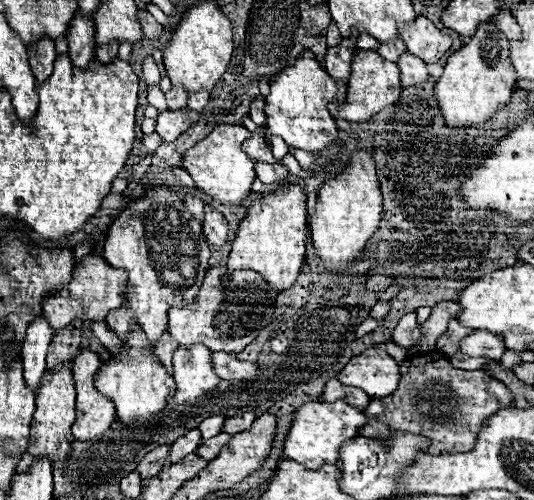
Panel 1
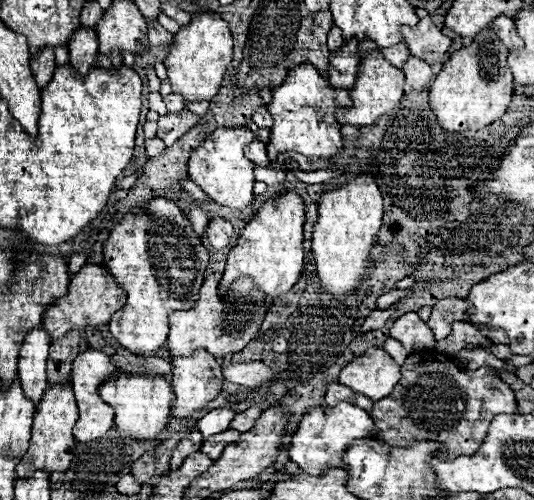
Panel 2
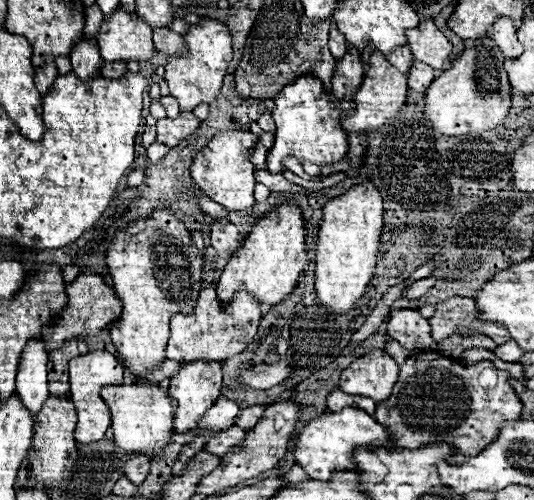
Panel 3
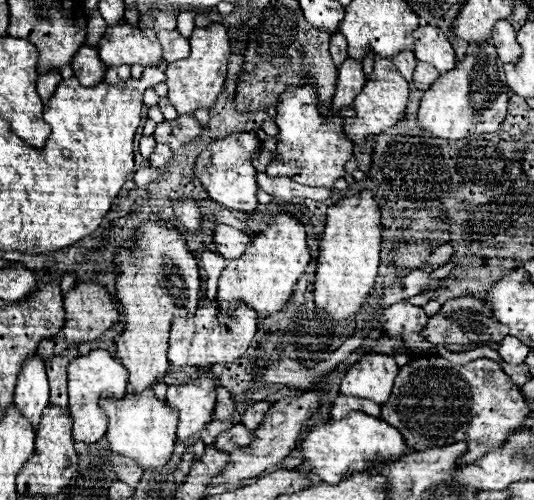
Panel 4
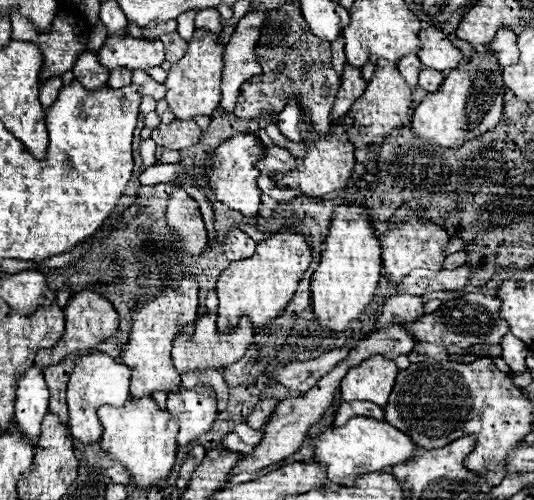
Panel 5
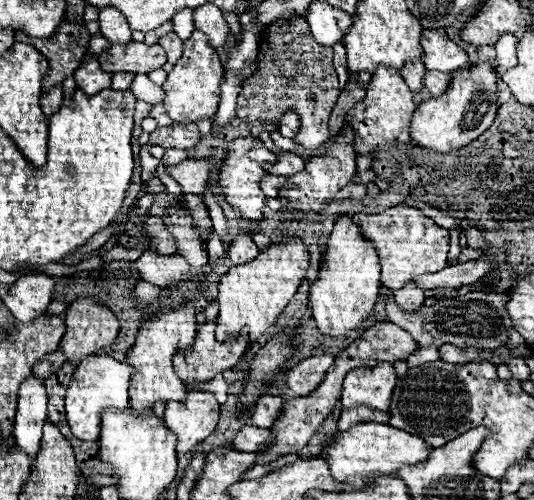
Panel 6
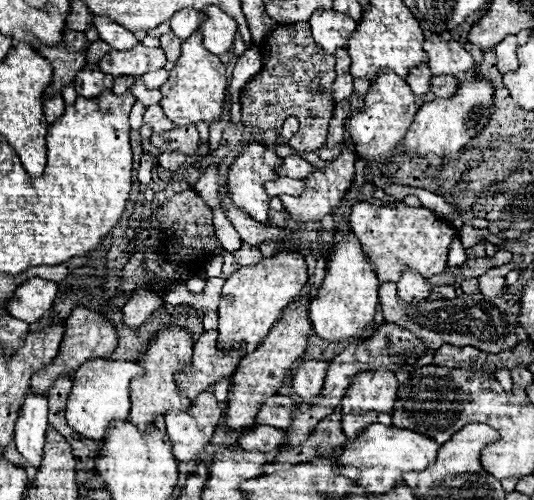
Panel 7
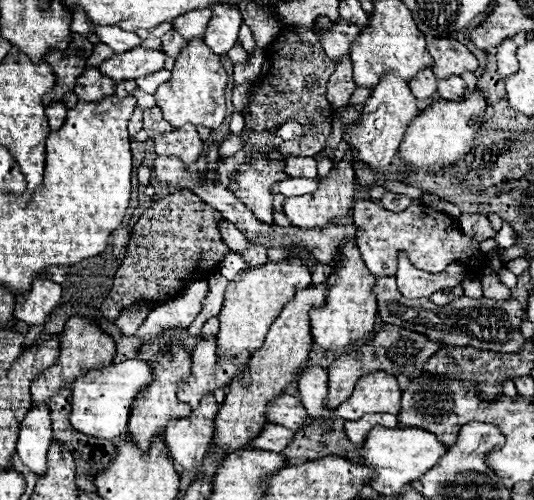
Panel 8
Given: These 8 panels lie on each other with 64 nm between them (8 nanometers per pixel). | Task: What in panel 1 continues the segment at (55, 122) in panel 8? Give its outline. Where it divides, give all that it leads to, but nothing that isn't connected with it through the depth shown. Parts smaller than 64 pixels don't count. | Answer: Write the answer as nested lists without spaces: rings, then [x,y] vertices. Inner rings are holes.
[[[40,40],[36,48],[28,48],[28,58],[30,58],[30,68],[32,74],[36,76],[38,82],[44,82],[54,68],[56,52],[54,52],[54,42],[52,40]]]

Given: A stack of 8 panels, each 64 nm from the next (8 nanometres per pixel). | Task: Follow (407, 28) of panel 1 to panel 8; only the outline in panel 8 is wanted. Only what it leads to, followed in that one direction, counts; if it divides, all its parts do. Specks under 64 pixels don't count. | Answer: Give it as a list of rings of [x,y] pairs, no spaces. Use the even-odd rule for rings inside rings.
[[[432,40],[428,52],[434,58],[432,70],[442,80],[478,70],[478,58],[456,40]]]

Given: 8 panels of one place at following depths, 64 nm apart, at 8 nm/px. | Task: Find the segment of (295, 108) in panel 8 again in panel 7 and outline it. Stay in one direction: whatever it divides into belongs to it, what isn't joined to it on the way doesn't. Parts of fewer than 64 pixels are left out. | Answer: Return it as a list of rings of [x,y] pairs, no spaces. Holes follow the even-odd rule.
[[[308,22],[278,24],[266,38],[266,42],[260,46],[264,64],[260,74],[240,90],[240,106],[242,106],[242,124],[256,126],[260,130],[280,128],[288,116],[296,116],[300,120],[300,130],[288,142],[288,146],[298,154],[308,154],[316,152],[326,142],[328,124],[334,110],[332,80],[336,78],[336,74],[334,74],[334,58],[328,56],[314,42],[310,30],[294,30],[294,26],[310,26],[310,24]]]

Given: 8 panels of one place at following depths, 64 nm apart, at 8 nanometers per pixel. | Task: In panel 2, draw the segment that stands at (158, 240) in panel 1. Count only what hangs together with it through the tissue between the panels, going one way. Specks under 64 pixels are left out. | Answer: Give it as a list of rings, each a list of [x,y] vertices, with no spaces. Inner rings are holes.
[[[154,198],[146,212],[130,212],[120,220],[120,224],[114,226],[110,238],[104,244],[104,262],[128,298],[126,306],[110,318],[110,334],[124,350],[132,352],[134,356],[156,356],[168,338],[168,314],[174,310],[190,310],[198,300],[198,290],[204,282],[204,272],[208,266],[206,246],[202,246],[202,242],[194,236],[190,220],[174,202],[166,198]]]

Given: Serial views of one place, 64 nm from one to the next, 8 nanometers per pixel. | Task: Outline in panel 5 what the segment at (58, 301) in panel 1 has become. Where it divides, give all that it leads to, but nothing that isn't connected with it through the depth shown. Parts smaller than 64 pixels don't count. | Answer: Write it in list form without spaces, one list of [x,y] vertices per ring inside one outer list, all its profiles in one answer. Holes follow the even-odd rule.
[[[82,290],[78,294],[72,294],[70,300],[68,300],[68,306],[64,308],[64,314],[66,314],[66,332],[60,338],[58,346],[48,350],[48,352],[38,352],[36,354],[34,366],[38,366],[40,370],[46,370],[48,366],[54,366],[54,364],[62,362],[68,354],[80,356],[82,352],[90,352],[96,344],[112,338],[112,334],[118,330],[118,314],[112,308],[112,304],[104,296],[94,294],[90,290]]]

